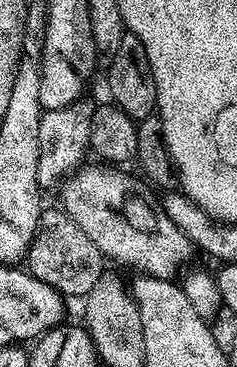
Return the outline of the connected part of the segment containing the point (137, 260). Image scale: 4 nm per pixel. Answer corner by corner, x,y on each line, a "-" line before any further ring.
85,164
64,178
59,190
60,197
64,200
64,212
70,215
70,219
74,219
74,223
78,223
78,227
82,227
82,231
86,231
90,243
94,243
94,247
98,247
100,254
109,262
117,261
120,265
129,265
130,268
137,269
137,274
145,277
157,277
163,281
179,278
185,268
184,260
187,259
188,252
193,252
194,249
188,236
178,231
174,219
170,219
170,215
162,211
158,201
152,198
153,190
139,176
131,177
128,173
118,173
114,170
117,168
95,164

